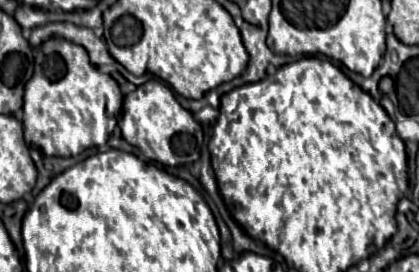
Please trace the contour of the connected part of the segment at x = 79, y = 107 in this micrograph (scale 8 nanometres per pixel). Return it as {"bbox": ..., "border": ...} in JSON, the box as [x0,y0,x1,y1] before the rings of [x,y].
{"bbox":[24,38,123,156],"border":[[[48,38],[38,46],[38,56],[34,62],[34,76],[26,84],[24,96],[24,138],[30,148],[38,148],[46,156],[78,156],[90,146],[104,146],[117,126],[122,112],[123,94],[116,80],[108,74],[98,72],[90,64],[86,48],[74,44],[66,38]]]}

